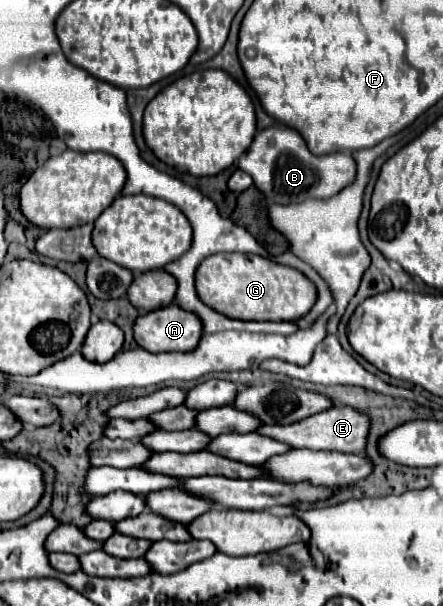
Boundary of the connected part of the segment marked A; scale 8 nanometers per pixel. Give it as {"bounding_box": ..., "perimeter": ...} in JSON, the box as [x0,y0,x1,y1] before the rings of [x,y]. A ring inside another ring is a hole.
{"bounding_box":[135,304,201,352],"perimeter":[[[177,304],[145,312],[135,322],[135,342],[149,352],[189,352],[201,336],[201,318]]]}

